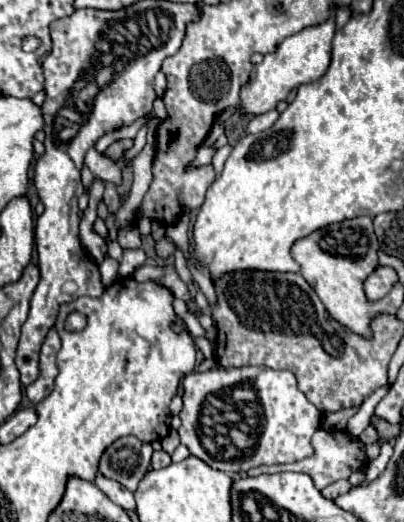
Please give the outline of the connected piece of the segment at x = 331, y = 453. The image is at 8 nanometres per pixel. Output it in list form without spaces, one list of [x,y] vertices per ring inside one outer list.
[[[318,428],[316,434],[312,436],[312,448],[314,448],[314,454],[300,460],[300,462],[292,462],[292,464],[278,464],[278,466],[258,466],[258,468],[252,468],[248,470],[248,476],[260,476],[260,474],[278,474],[278,472],[302,472],[302,474],[308,474],[312,480],[314,480],[314,486],[318,490],[322,490],[324,486],[340,480],[340,478],[350,478],[352,472],[364,468],[366,464],[366,448],[364,444],[350,436],[348,432],[328,432],[324,428]]]

